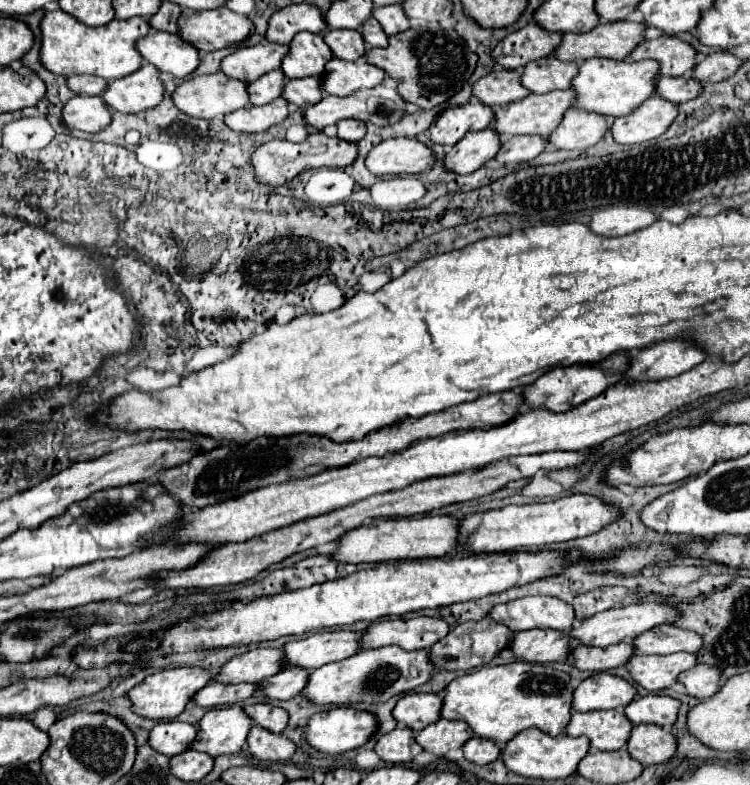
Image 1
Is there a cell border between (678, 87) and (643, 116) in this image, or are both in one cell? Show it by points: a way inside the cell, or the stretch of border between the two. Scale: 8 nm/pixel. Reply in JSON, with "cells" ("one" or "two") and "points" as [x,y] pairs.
{"cells":"two","points":[[656,95],[661,96],[662,99],[673,101],[675,104],[680,105]]}

